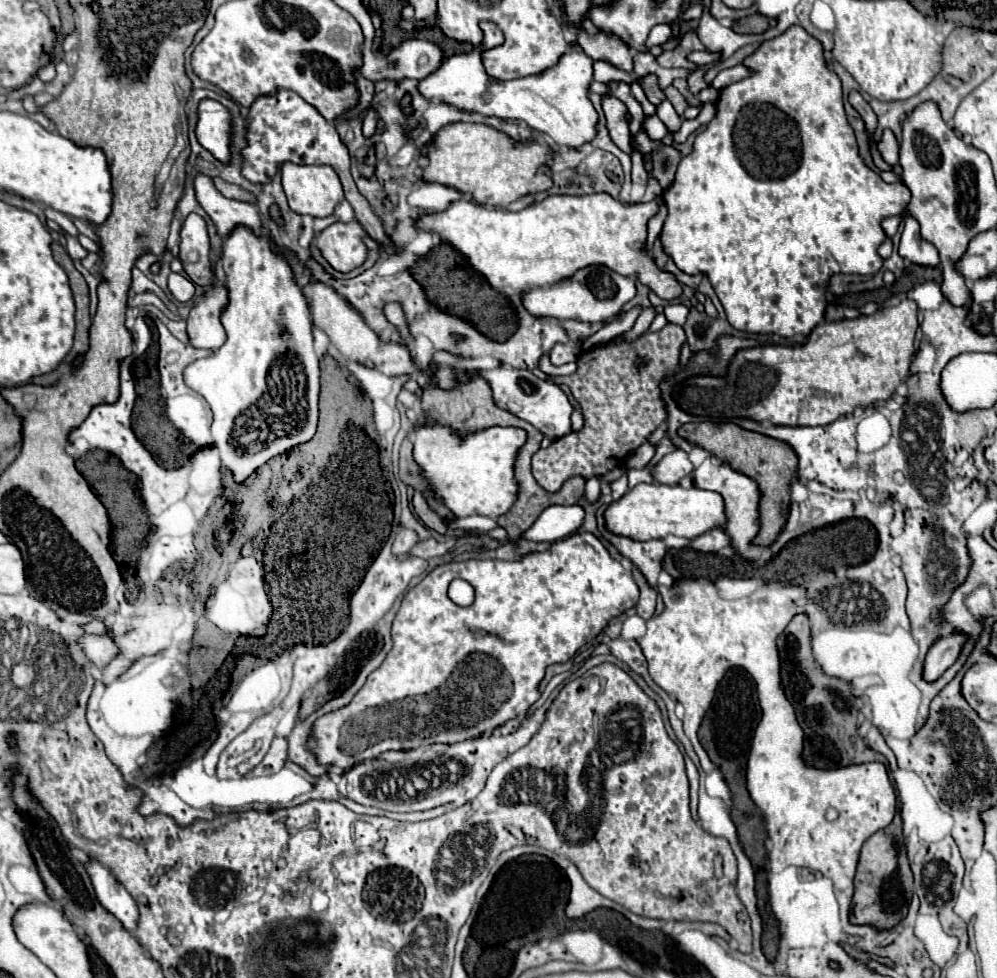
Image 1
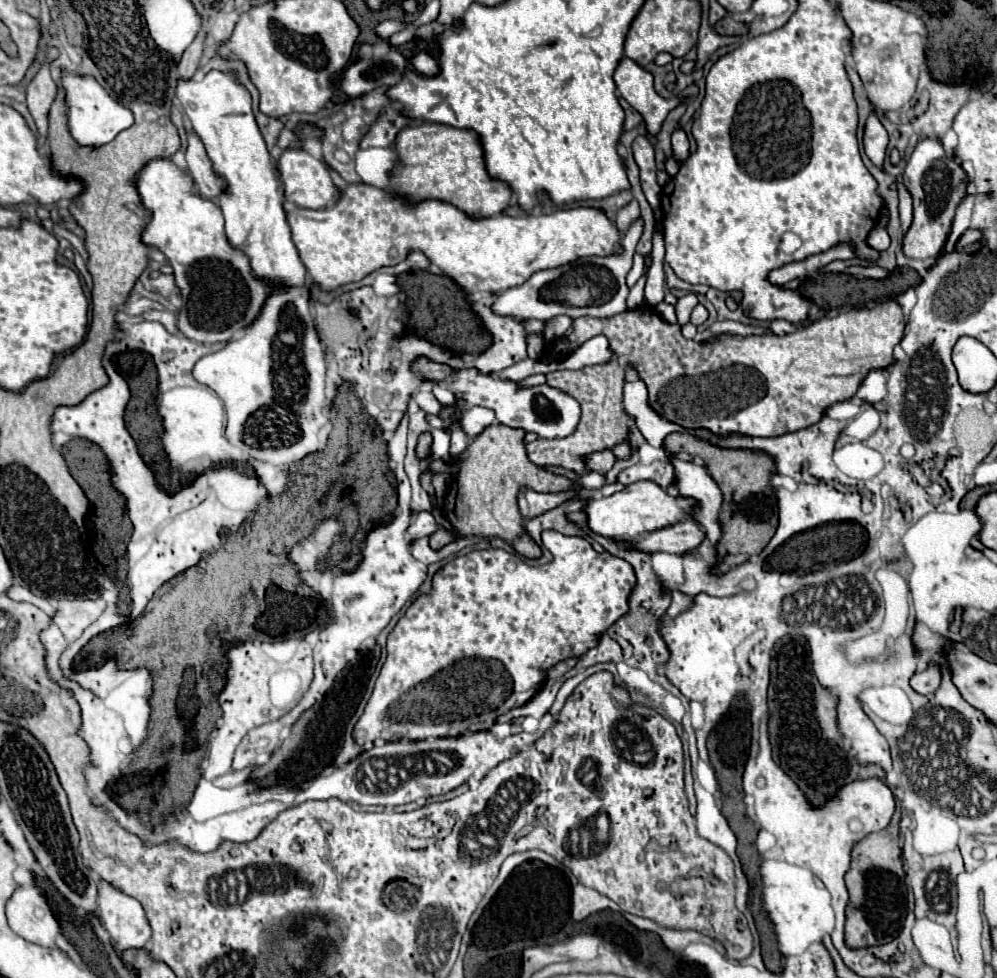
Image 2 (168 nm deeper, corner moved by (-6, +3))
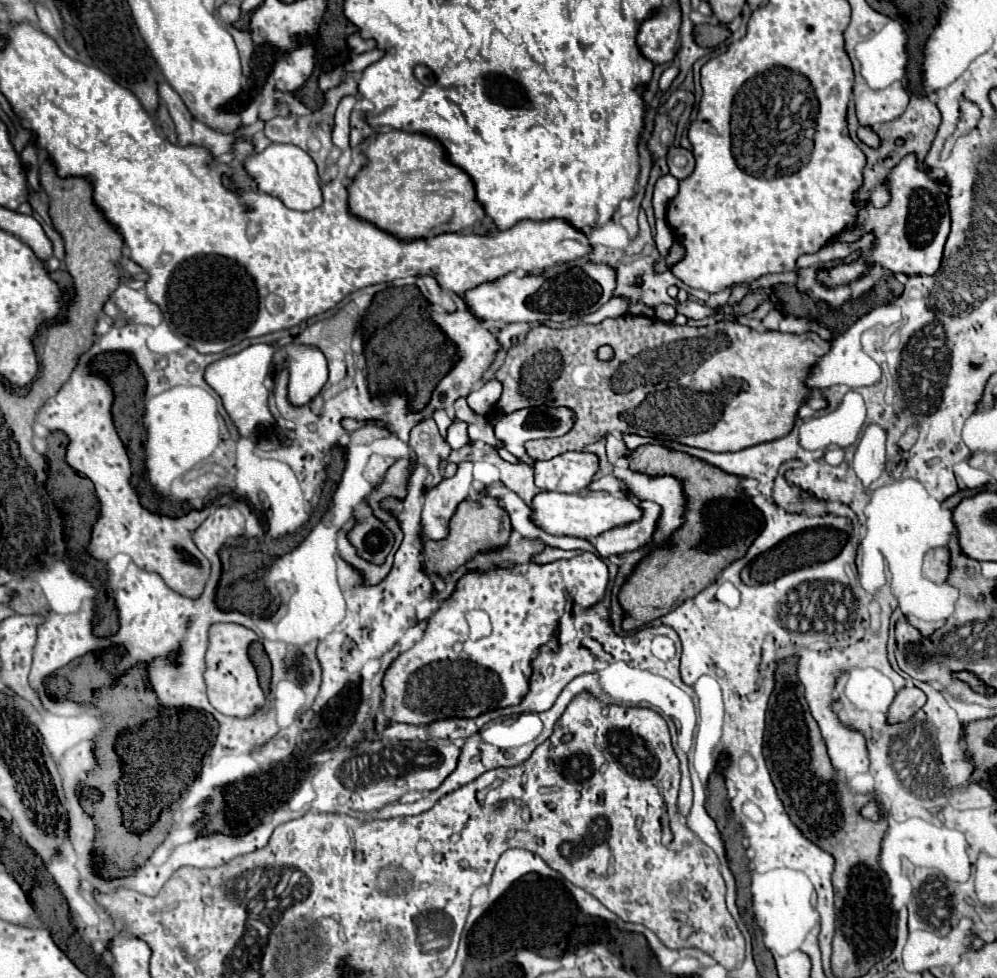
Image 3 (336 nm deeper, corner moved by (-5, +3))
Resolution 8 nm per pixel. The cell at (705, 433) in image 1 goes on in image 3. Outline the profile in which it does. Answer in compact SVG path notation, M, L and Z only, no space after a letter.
M662 444L640 446L630 458L634 470L674 474L684 480L690 504L686 506L686 528L674 536L674 546L668 550L652 550L622 586L618 598L628 614L622 624L624 630L636 630L702 592L708 584L716 582L728 564L744 558L752 542L764 530L764 516L740 488L740 476L728 474L696 456L670 450Z

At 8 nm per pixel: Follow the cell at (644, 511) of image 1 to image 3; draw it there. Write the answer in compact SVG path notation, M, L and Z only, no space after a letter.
M580 490L574 494L562 494L562 492L542 492L534 498L532 504L532 518L534 522L550 532L550 534L566 534L566 536L578 536L578 538L594 538L600 536L606 530L612 530L616 526L624 526L630 522L636 522L642 518L642 508L632 502L630 498L614 498L608 492L588 492Z

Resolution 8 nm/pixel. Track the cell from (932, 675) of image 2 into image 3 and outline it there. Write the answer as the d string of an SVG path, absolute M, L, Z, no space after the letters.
M908 684L900 690L900 694L896 696L894 704L890 706L890 712L888 712L888 720L890 722L902 722L902 720L908 720L918 708L922 708L926 704L926 694L916 688L914 684Z

